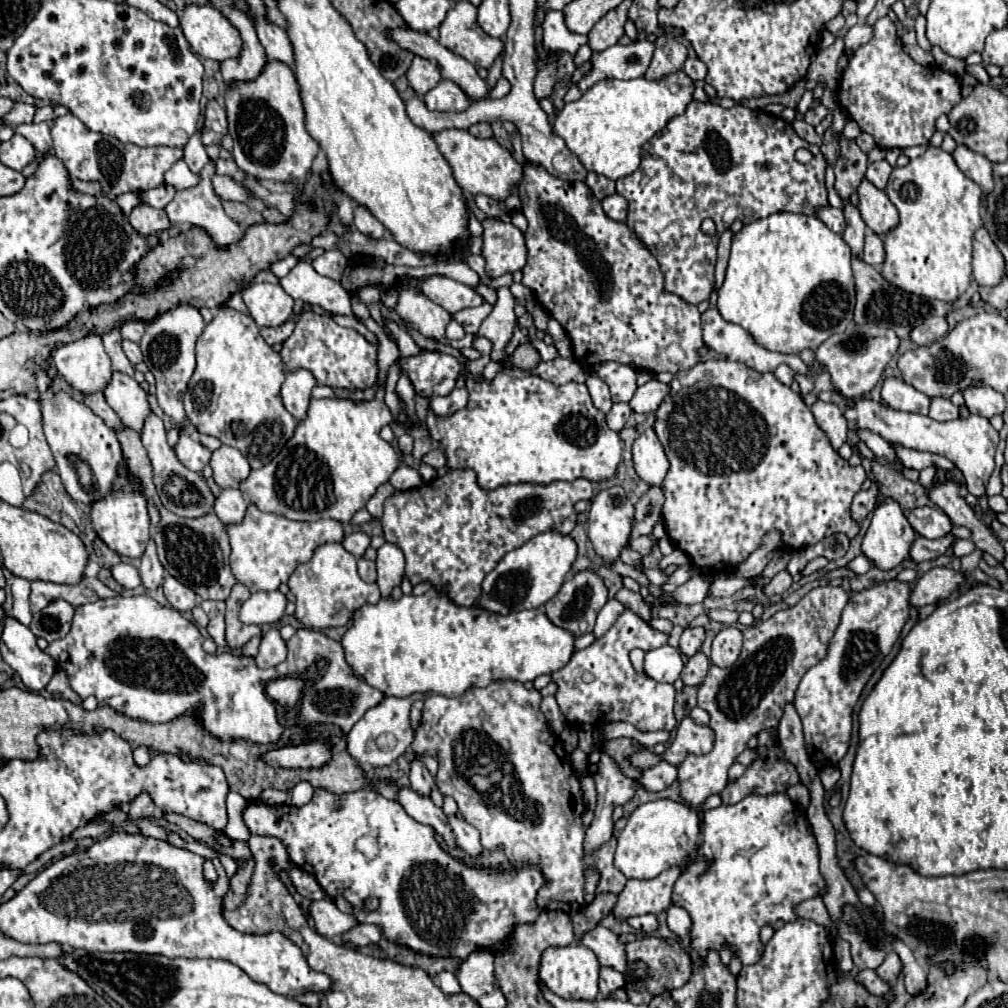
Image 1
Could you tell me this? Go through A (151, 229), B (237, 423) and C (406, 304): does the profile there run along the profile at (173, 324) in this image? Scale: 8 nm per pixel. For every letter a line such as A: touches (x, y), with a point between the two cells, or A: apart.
A: apart
B: touches (192, 373)
C: apart

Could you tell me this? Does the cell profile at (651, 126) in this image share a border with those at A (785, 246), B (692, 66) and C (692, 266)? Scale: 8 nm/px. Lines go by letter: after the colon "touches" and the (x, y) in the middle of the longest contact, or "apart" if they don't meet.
A: apart
B: touches (687, 75)
C: touches (652, 137)

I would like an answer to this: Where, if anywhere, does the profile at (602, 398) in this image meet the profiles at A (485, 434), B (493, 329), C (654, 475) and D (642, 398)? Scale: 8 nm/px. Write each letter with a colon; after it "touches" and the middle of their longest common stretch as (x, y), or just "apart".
A: touches (591, 399)
B: apart
C: apart
D: apart

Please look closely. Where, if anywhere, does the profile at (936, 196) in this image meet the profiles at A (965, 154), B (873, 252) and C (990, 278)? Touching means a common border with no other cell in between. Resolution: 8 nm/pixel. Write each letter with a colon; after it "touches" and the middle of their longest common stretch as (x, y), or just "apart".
A: touches (967, 176)
B: touches (884, 252)
C: touches (972, 253)

